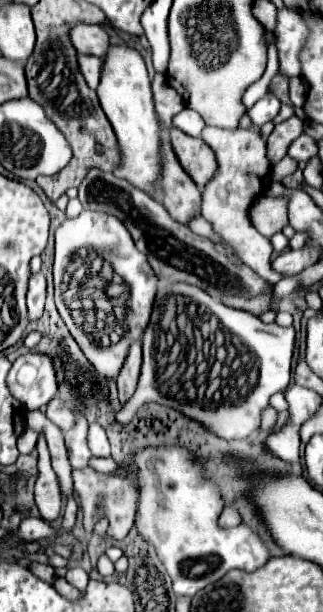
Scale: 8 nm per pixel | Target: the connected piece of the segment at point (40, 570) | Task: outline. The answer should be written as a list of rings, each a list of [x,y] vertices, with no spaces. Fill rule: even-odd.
[[[32,562],[28,568],[30,568],[30,572],[34,572],[34,574],[36,574],[36,578],[42,578],[44,582],[48,582],[48,584],[54,584],[54,578],[56,578],[56,574],[54,574],[54,568],[52,568],[52,566],[48,566],[48,564],[38,564],[38,562]]]

